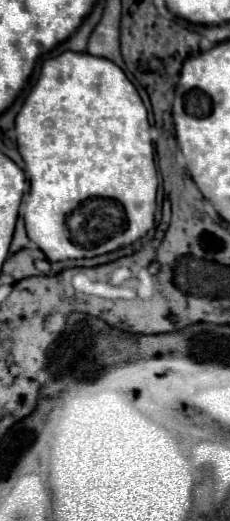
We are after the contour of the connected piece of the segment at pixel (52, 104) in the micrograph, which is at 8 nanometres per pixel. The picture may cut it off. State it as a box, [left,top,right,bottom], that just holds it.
[16,51,158,261]

